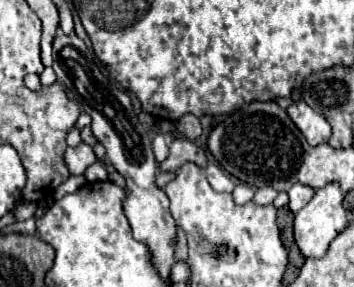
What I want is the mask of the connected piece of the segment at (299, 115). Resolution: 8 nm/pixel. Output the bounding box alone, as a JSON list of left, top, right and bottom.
[288,101,330,145]

